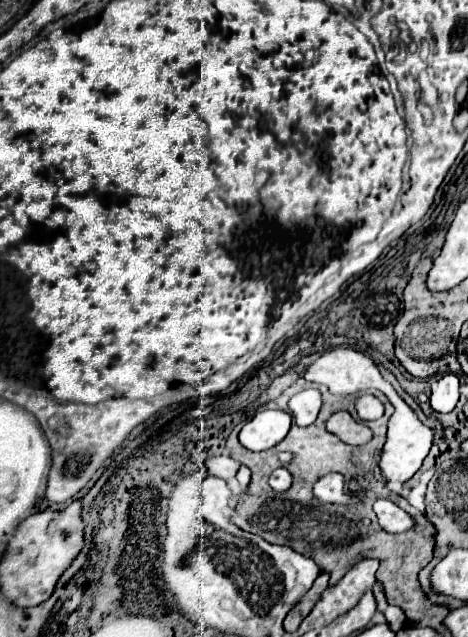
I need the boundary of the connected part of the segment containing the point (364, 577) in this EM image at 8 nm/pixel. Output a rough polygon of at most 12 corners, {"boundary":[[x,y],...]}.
{"boundary":[[361,560],[341,580],[341,612],[373,588],[377,560]]}

